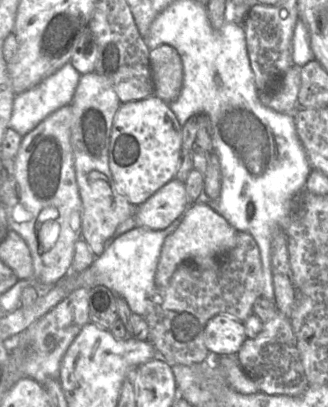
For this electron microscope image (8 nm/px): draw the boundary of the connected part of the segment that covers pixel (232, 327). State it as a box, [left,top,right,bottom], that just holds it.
[204,314,246,356]

